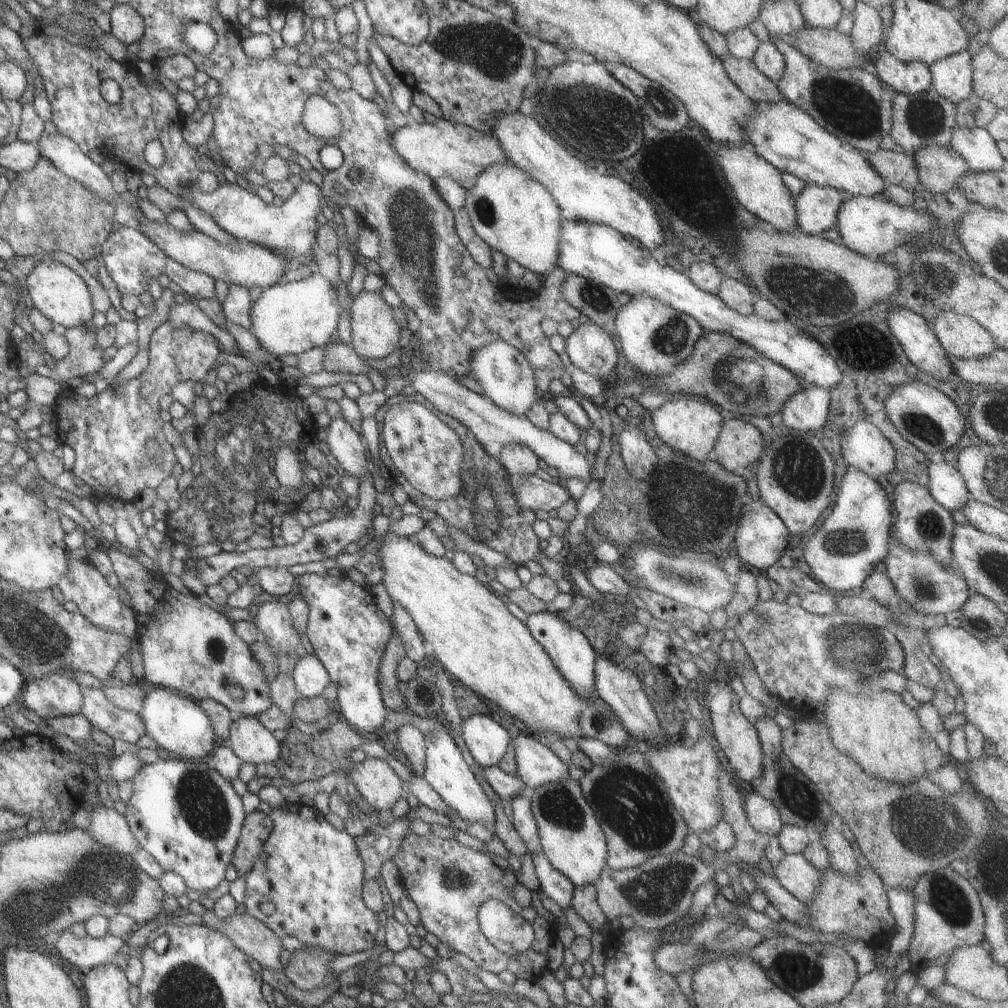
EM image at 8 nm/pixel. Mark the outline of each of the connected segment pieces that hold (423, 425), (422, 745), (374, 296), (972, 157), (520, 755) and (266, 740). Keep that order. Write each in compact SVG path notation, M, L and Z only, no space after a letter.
M400 402L393 404L379 423L379 436L387 448L390 458L397 470L401 472L409 485L432 500L450 500L462 490L460 470L462 470L462 458L464 458L464 446L458 438L458 434L448 426L437 413L428 407L416 402Z
M403 724L396 731L398 748L408 758L413 775L423 776L424 760L426 758L426 740L424 733L416 725Z
M364 289L356 298L353 298L350 316L352 336L349 345L358 356L370 358L370 360L385 360L389 354L399 348L402 328L394 319L392 306L384 301L380 292Z
M954 124L948 145L966 161L971 172L988 172L1007 167L997 142L988 134L986 127L964 128Z
M529 732L512 738L511 745L516 758L517 775L528 789L560 782L569 776L568 764L562 762L550 748L535 740Z
M240 716L232 722L226 743L242 762L268 764L280 758L281 742L252 716Z

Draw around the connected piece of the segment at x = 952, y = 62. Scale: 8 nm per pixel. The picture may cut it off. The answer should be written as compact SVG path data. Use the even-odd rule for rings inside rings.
M966 50L929 65L931 86L955 105L973 93L971 58Z

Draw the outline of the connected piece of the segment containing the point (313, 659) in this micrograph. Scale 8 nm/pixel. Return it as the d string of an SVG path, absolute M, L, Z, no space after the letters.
M304 652L296 662L291 676L298 690L298 698L316 698L322 695L324 688L331 682L318 656L308 652Z

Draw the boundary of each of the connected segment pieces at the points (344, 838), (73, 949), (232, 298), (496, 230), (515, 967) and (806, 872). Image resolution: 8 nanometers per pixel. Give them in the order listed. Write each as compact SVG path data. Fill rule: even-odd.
M285 801L267 815L272 820L272 832L264 842L254 866L242 876L246 882L246 914L264 922L276 936L294 936L304 944L336 954L372 949L376 944L374 936L379 928L379 920L378 914L364 904L364 862L358 854L354 837L334 828L316 807L302 802Z
M69 930L63 932L53 943L60 956L77 968L94 968L113 963L118 950L126 939L112 935L92 938L87 934L78 937Z
M236 284L228 285L228 294L221 304L225 319L251 332L250 308L252 306L252 298L250 292L244 286L236 286Z
M512 163L492 164L469 188L464 207L476 234L492 248L540 276L557 268L561 212L554 197L540 182Z
M410 832L403 837L393 861L399 868L405 894L418 907L421 923L430 934L448 944L452 950L474 960L484 971L498 975L503 970L509 970L517 979L538 982L544 968L548 968L548 948L558 940L557 922L548 922L534 908L522 908L516 903L514 888L518 883L518 874L512 869L502 870L484 852L465 846L454 838L443 839L435 833L423 836ZM490 898L498 898L532 924L535 937L528 950L504 954L484 938L477 914L478 908Z
M801 852L785 853L778 862L771 864L774 879L800 902L808 904L820 886L820 874Z

